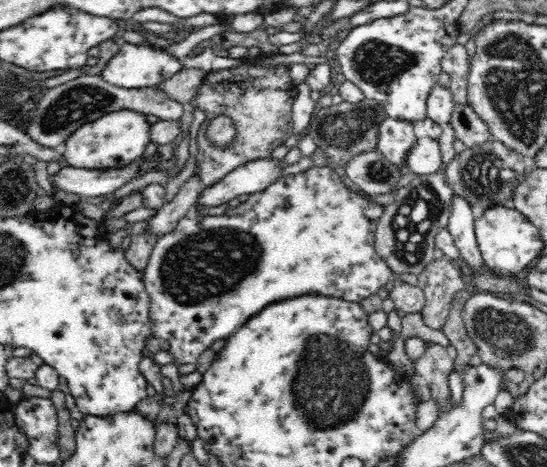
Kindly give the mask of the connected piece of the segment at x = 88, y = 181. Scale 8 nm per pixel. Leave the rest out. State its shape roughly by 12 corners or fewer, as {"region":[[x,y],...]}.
{"region":[[140,158],[124,169],[61,166],[49,175],[57,191],[82,198],[112,193],[131,181]]}

